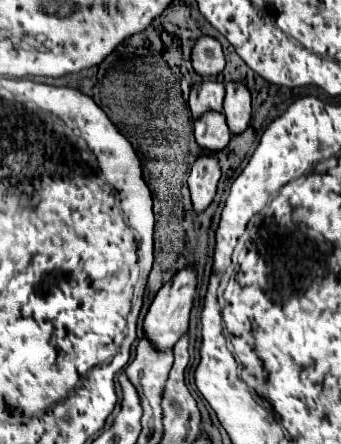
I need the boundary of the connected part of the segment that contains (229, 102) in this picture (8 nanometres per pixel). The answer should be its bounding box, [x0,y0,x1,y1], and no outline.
[223,82,251,134]

